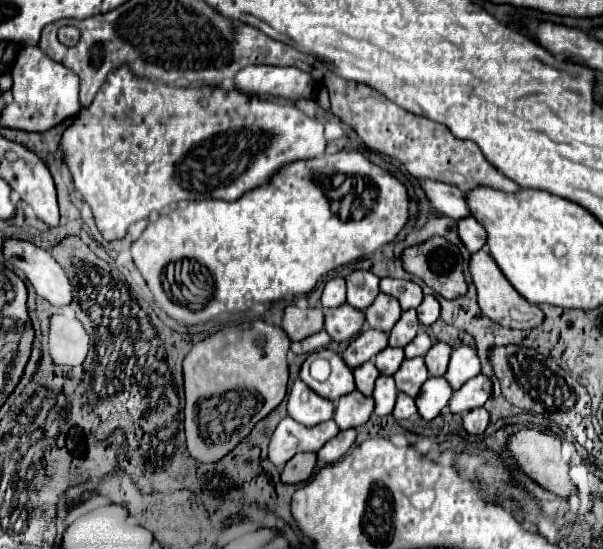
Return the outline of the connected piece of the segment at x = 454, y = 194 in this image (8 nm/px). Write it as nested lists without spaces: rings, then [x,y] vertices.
[[[420,180],[426,196],[430,198],[432,206],[454,218],[454,220],[460,220],[464,216],[472,216],[470,210],[468,210],[468,200],[466,200],[466,194],[452,186],[452,184],[444,184],[444,182],[434,182],[434,180]]]

